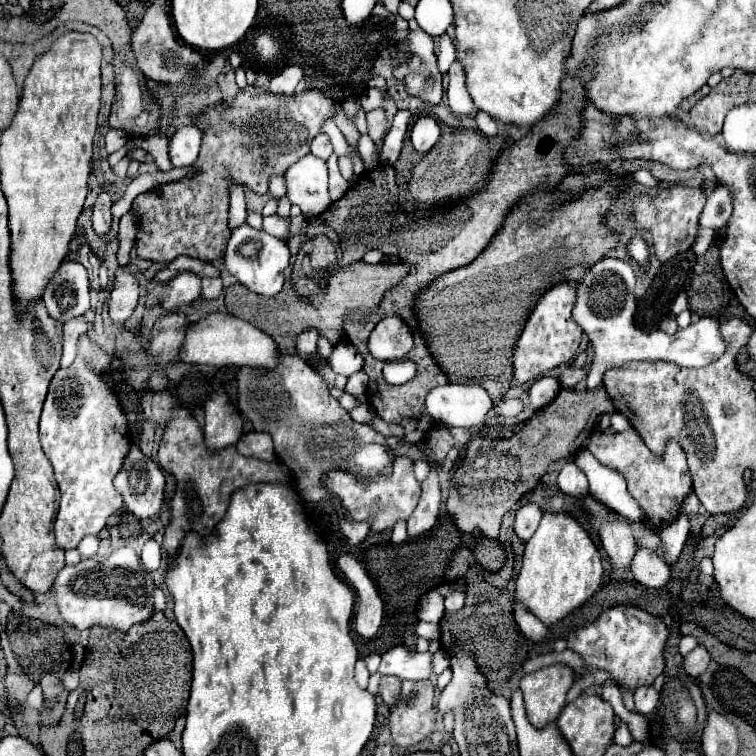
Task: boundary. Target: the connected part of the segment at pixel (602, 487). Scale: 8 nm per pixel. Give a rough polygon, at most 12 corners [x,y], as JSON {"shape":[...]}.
{"shape":[[582,448],[574,462],[590,494],[628,520],[642,512],[622,474],[598,464]]}

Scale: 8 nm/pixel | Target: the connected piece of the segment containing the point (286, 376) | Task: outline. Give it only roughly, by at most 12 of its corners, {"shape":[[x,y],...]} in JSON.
{"shape":[[300,356],[238,372],[240,410],[272,434],[306,502],[324,472],[393,462]]}

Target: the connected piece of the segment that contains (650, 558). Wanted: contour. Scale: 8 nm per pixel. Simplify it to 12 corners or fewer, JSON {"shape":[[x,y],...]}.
{"shape":[[638,548],[630,564],[646,588],[662,588],[670,566],[648,548]]}

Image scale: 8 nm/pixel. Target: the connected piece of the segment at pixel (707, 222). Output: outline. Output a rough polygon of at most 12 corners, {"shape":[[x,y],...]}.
{"shape":[[728,186],[706,192],[700,226],[720,232],[732,216]]}

